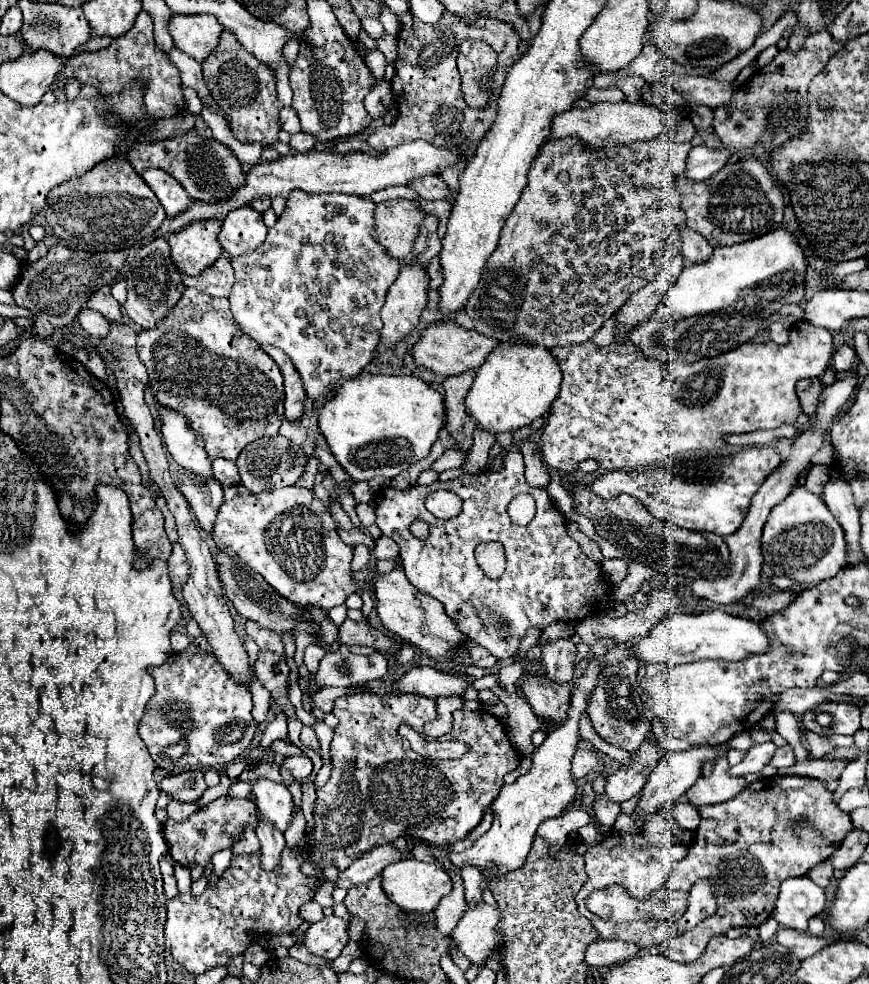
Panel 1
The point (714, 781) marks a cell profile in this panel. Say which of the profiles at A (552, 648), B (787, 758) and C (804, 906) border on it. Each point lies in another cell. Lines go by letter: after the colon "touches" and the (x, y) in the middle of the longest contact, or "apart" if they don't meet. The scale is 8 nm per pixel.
A: apart
B: apart
C: apart

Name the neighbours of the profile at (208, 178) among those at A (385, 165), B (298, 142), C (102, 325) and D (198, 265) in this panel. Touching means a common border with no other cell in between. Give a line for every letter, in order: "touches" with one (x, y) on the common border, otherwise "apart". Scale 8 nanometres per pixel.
A: touches (225, 197)
B: apart
C: apart
D: apart

